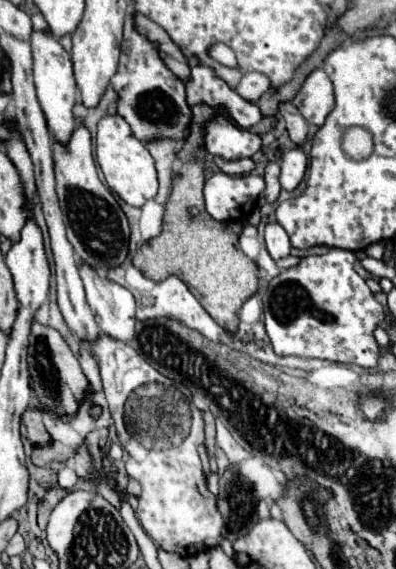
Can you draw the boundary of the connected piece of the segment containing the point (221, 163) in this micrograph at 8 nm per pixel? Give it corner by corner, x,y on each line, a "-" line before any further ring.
215,157
215,163
227,175
247,175
255,167
253,161
225,161
219,157

